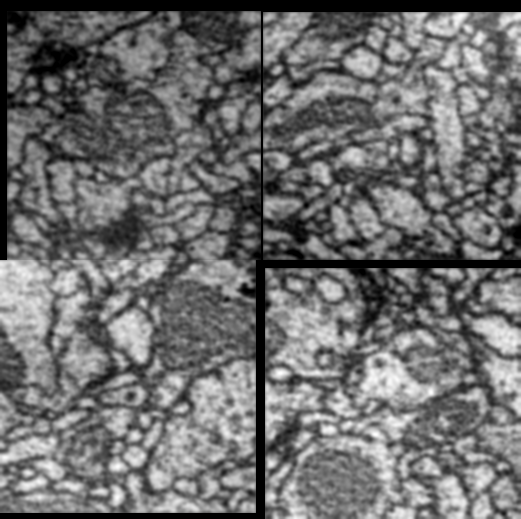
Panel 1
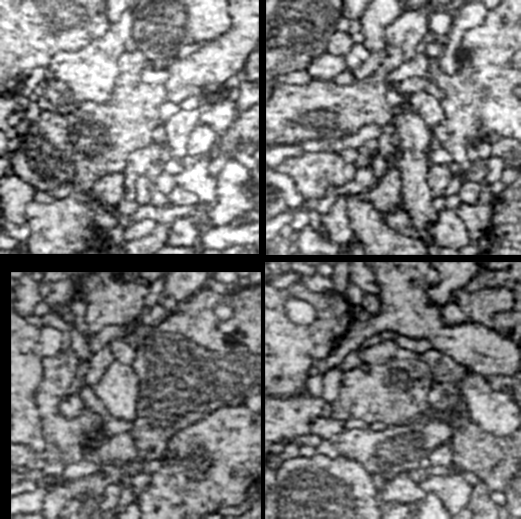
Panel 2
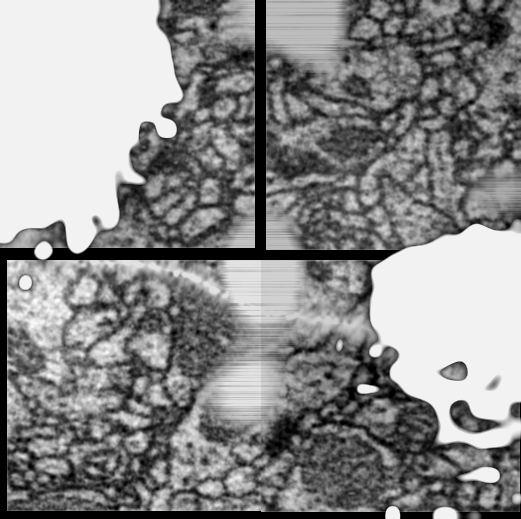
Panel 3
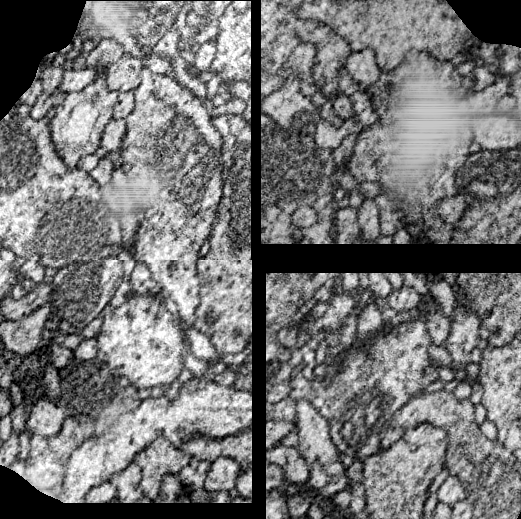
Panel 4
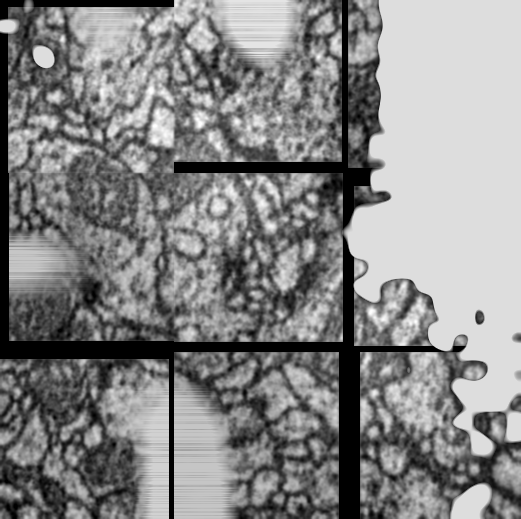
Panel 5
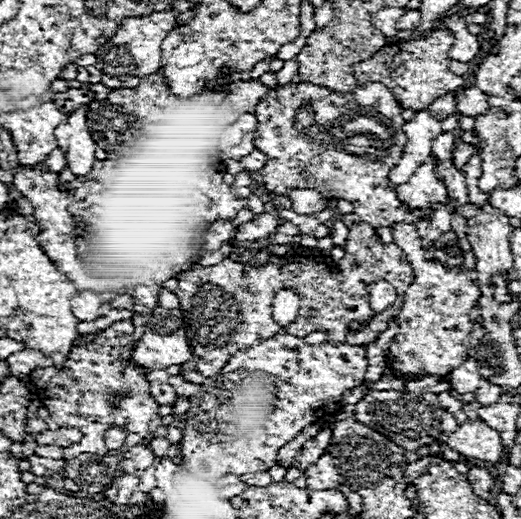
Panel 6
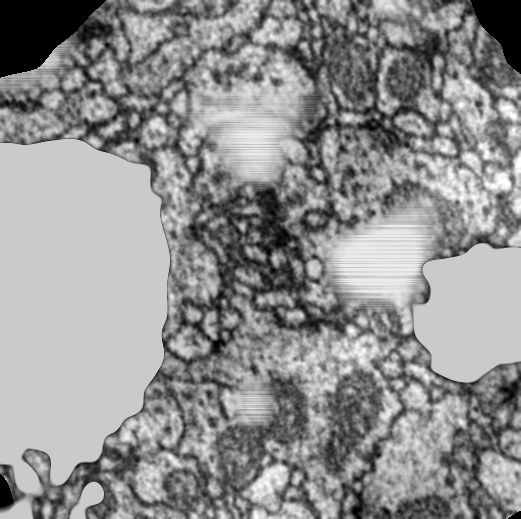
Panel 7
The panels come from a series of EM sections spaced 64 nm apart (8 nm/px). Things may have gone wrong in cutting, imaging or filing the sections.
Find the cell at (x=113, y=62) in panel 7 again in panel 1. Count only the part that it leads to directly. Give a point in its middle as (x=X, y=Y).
(x=476, y=225)

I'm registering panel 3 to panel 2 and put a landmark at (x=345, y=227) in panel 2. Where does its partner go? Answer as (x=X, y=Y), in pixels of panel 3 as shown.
(x=372, y=195)

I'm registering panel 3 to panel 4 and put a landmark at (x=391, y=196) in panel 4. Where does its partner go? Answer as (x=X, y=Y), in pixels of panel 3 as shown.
(x=151, y=202)

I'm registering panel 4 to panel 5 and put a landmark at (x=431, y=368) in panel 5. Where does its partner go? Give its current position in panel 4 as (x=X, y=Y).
(x=415, y=466)

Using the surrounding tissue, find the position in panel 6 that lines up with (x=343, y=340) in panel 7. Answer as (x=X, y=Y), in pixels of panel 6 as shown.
(x=167, y=277)

